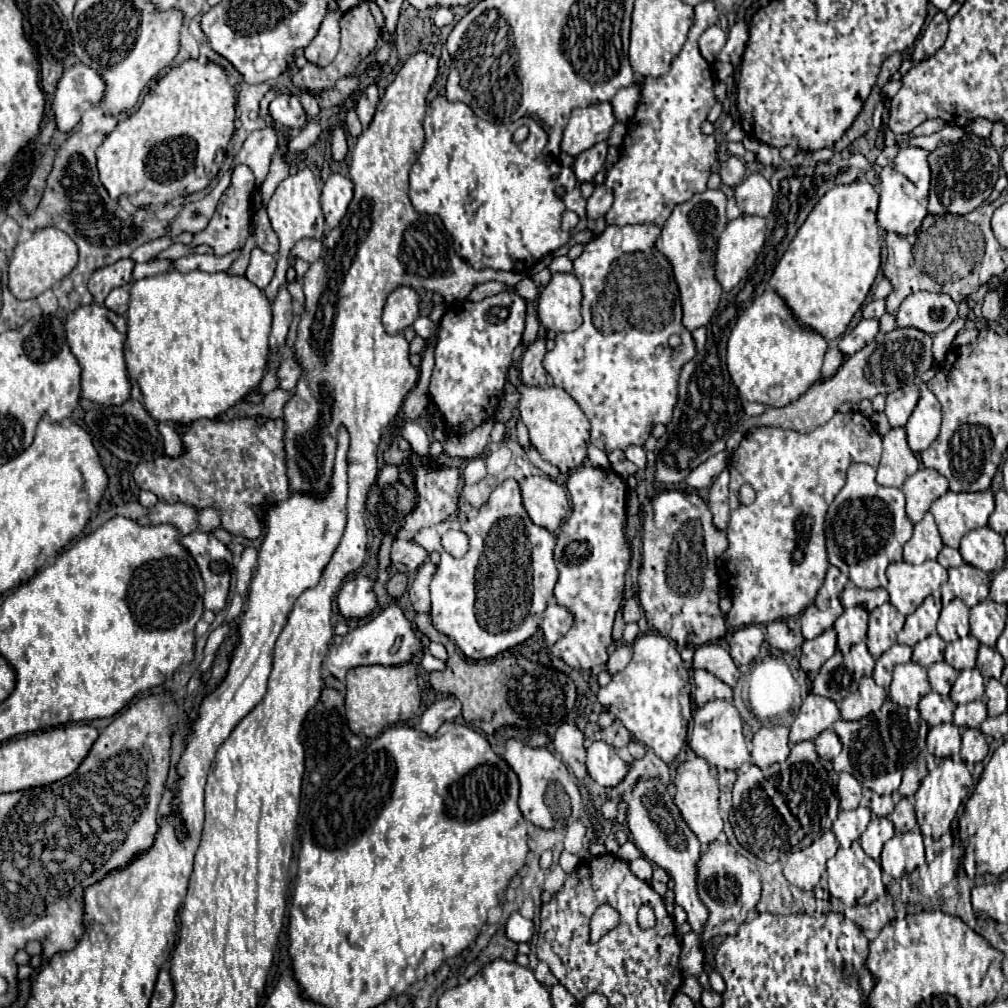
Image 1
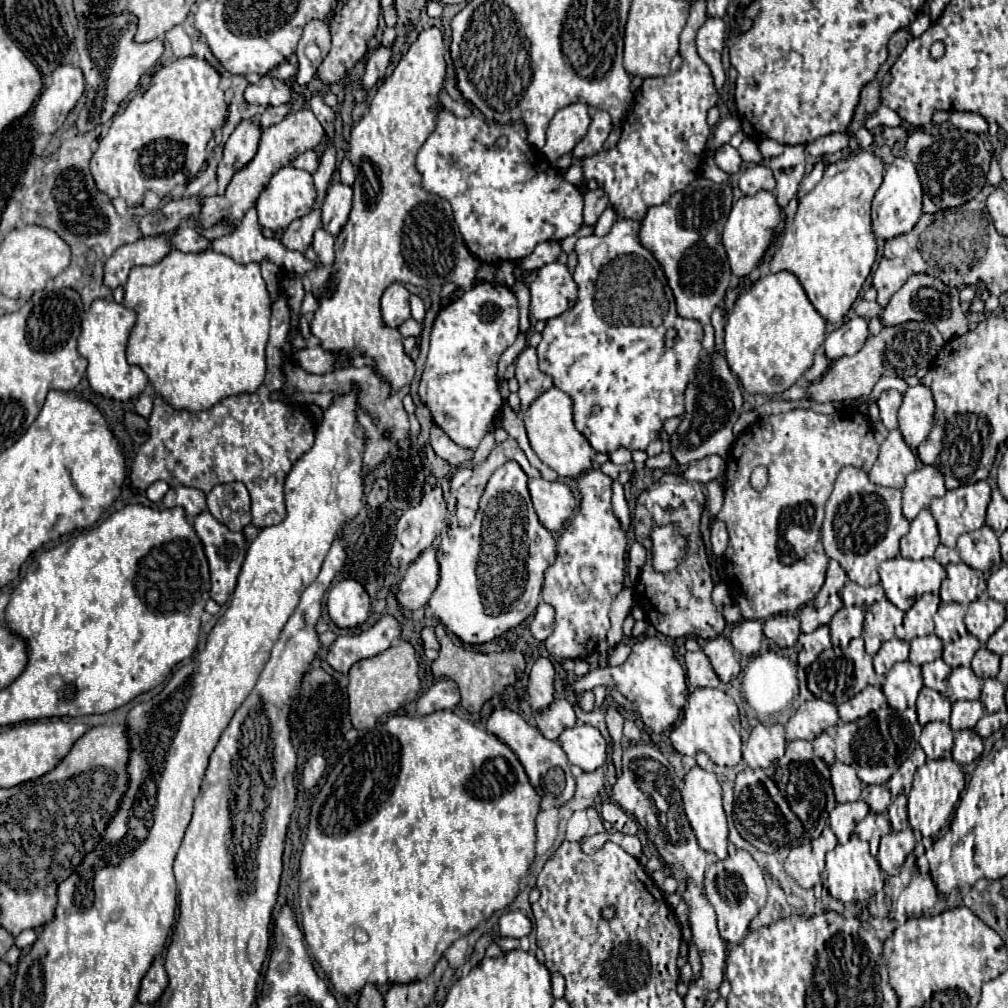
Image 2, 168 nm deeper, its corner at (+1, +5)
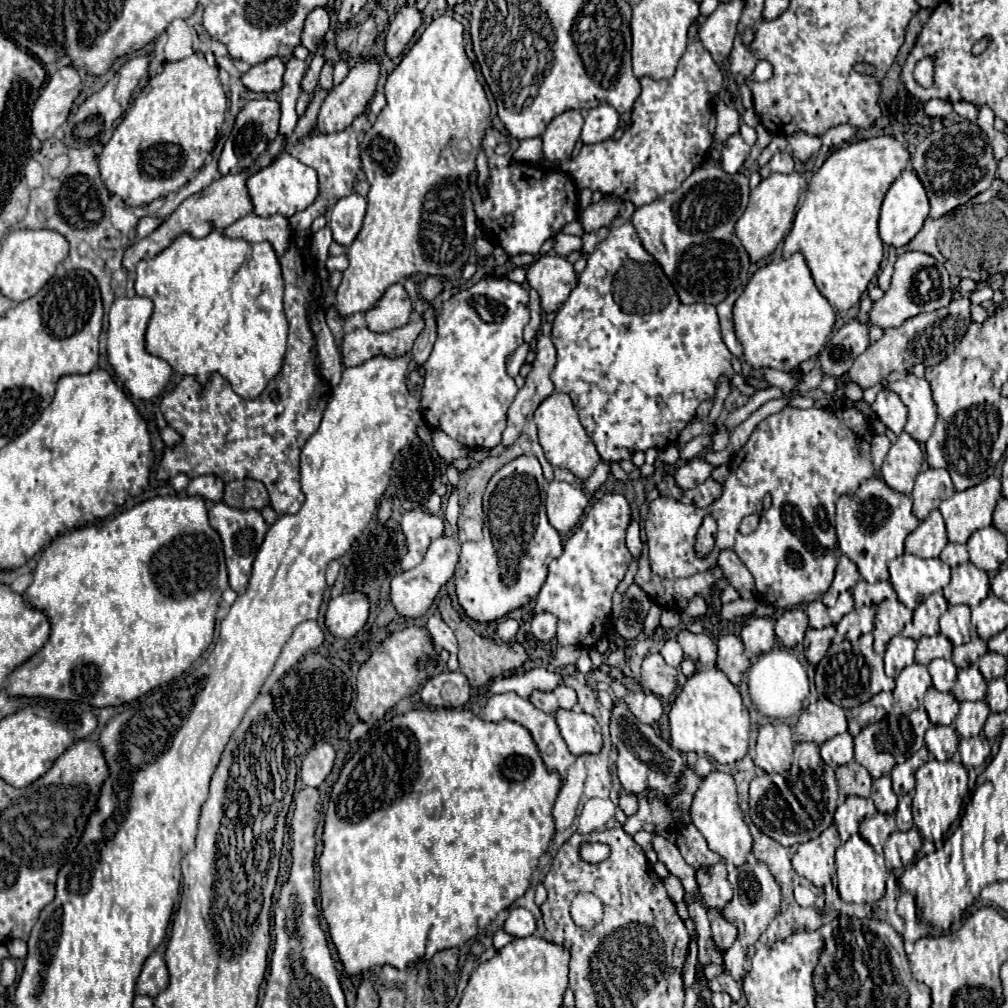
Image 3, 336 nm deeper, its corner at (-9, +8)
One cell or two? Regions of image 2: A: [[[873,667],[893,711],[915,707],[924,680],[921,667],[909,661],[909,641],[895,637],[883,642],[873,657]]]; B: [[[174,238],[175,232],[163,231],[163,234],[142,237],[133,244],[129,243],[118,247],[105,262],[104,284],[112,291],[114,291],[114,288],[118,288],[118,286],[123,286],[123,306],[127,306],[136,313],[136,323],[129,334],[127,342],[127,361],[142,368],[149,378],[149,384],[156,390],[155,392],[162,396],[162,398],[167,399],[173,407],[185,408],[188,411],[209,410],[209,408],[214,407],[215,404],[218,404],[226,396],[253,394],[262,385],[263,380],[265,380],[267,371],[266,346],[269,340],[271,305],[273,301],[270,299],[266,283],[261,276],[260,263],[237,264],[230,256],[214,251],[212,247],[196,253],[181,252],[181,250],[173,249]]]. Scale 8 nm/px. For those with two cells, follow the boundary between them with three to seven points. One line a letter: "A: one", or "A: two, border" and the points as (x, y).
A: two, border (908, 661), (898, 661), (885, 674), (882, 680)
B: two, border (173, 249), (152, 265), (135, 265), (128, 272), (125, 283), (122, 285)

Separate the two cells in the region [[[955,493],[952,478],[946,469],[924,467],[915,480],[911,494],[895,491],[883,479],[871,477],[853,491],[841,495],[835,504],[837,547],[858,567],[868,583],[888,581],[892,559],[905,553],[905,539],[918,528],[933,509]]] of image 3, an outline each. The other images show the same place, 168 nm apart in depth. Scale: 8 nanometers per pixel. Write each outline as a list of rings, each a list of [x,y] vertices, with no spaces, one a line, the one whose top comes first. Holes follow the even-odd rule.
[[[924,467],[916,477],[911,492],[912,514],[919,520],[926,519],[941,501],[950,499],[954,493],[953,481],[946,469]]]
[[[871,477],[853,491],[841,495],[835,504],[837,547],[858,567],[861,578],[868,583],[888,581],[892,559],[905,553],[905,539],[918,528],[921,520],[912,514],[911,494],[895,491],[883,479]]]

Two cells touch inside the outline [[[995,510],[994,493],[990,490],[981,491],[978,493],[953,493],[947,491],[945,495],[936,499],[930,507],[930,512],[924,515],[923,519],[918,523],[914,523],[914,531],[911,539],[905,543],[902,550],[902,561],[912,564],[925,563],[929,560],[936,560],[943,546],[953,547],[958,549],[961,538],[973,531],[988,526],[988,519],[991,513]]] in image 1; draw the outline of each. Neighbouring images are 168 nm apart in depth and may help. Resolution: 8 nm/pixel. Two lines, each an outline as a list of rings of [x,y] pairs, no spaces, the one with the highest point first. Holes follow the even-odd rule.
[[[950,490],[930,507],[944,546],[955,549],[966,533],[988,526],[994,510],[994,493],[990,490],[978,493],[953,493]]]
[[[928,512],[918,523],[914,523],[913,535],[902,550],[902,561],[920,564],[936,560],[943,546],[939,528],[932,513]]]

